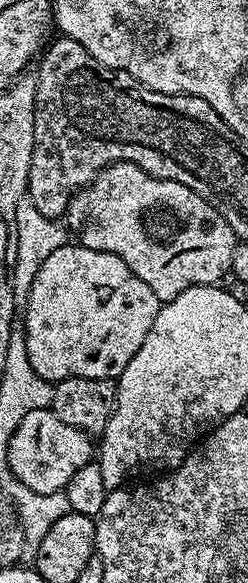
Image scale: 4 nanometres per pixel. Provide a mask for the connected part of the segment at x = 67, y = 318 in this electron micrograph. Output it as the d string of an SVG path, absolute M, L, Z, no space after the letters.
M66 244L62 248L58 248L58 252L50 252L50 256L46 256L42 268L38 268L38 276L34 276L34 284L28 293L28 300L22 306L22 324L24 320L22 333L26 352L30 356L30 368L34 368L34 372L38 372L40 378L45 378L53 384L74 376L119 379L126 364L130 364L130 360L134 360L134 352L138 352L138 348L142 348L142 340L146 340L161 305L160 298L154 296L154 292L150 292L150 287L142 284L142 280L138 280L138 276L134 276L134 272L130 272L130 268L126 268L126 264L122 260L118 260L118 256L114 256L110 252L98 252L94 248L86 248L79 244Z

